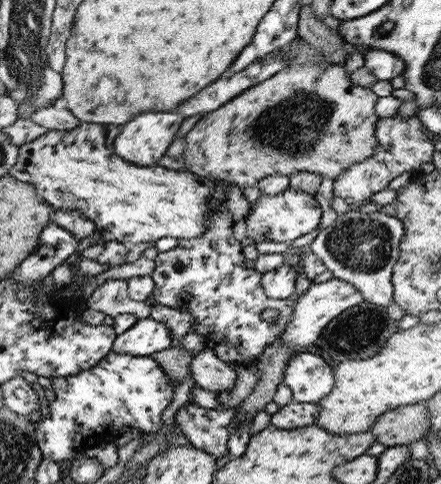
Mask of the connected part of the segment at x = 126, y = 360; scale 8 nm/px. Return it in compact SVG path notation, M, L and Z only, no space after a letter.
M110 351L92 368L72 376L54 377L52 382L56 399L47 402L44 413L39 418L33 418L33 423L43 458L54 462L78 458L80 453L85 455L96 444L113 441L124 432L124 428L136 428L143 434L158 431L163 423L162 414L172 404L177 387L150 355L134 356L116 351Z

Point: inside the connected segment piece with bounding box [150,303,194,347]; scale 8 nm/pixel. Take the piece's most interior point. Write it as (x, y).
(179, 319)

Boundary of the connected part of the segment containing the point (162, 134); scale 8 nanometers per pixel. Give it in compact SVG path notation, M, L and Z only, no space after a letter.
M173 111L166 112L142 112L132 118L121 127L121 132L114 141L114 153L123 160L138 166L154 166L158 160L165 156L167 149L175 139L175 133L179 130L184 119Z

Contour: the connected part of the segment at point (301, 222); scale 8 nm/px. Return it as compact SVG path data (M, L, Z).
M289 188L275 196L264 195L259 202L253 204L250 214L244 218L244 232L252 238L254 244L262 240L292 243L296 238L316 230L321 217L322 208L319 207L314 195L295 192Z

